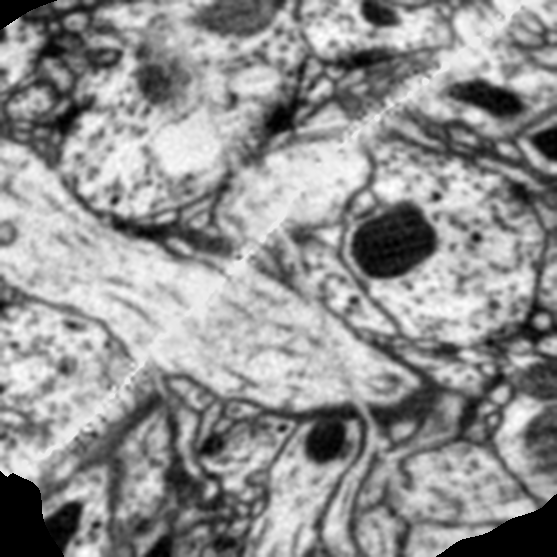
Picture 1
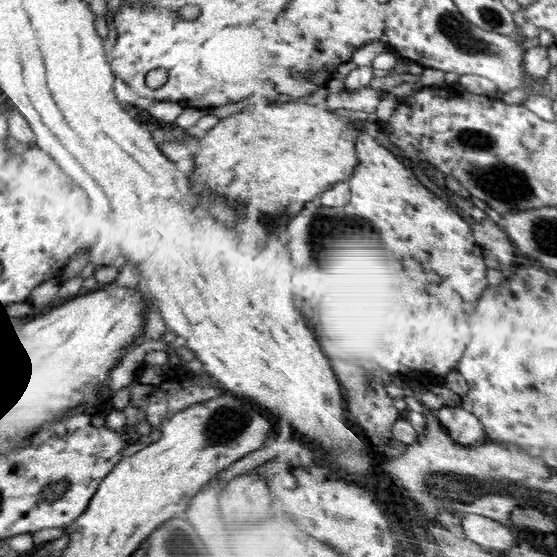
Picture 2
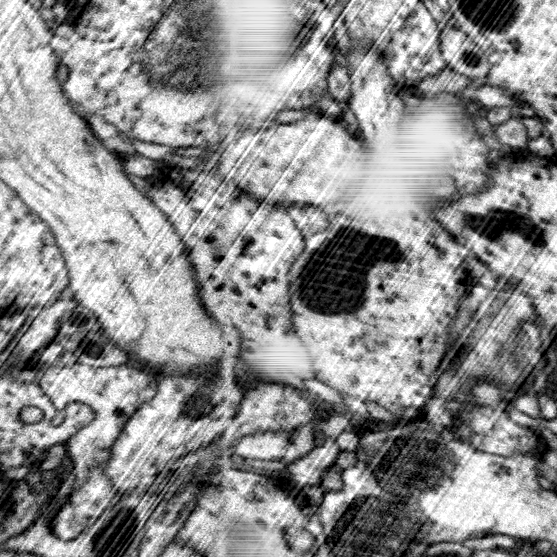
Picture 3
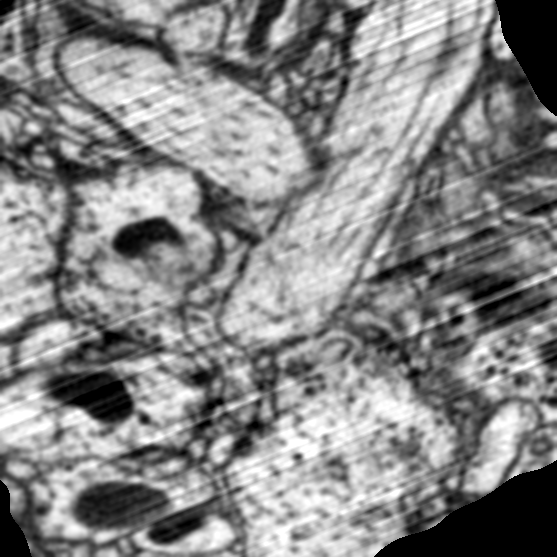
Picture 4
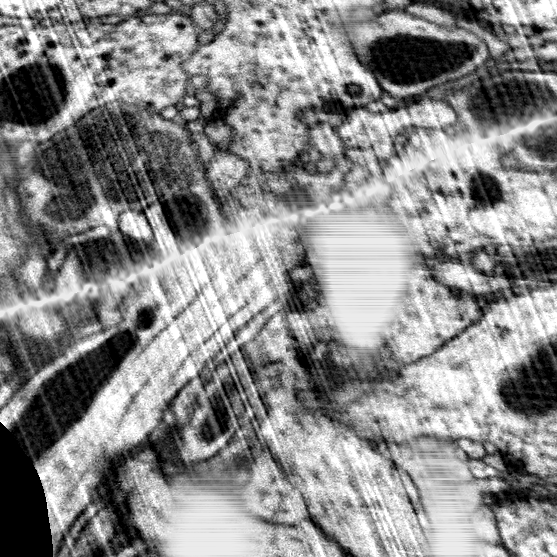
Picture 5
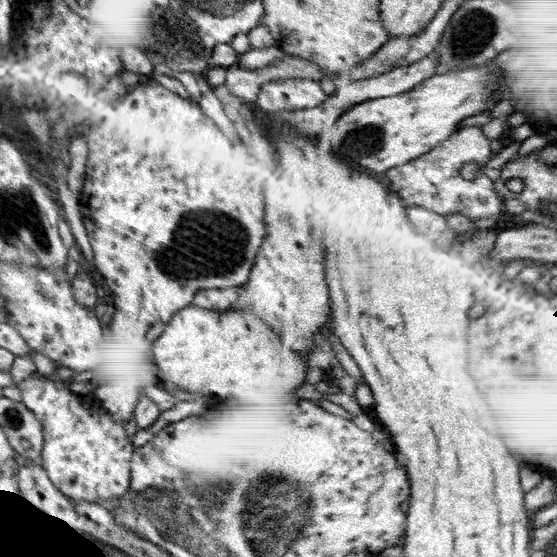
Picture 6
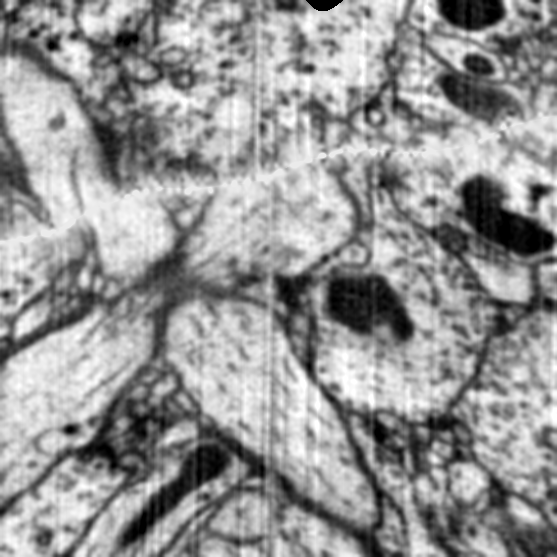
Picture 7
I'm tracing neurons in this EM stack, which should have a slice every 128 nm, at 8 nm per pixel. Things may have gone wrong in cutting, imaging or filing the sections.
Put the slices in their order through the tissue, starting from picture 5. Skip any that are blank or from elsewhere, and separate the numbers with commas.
5, 4, 7, 2, 1, 6, 3

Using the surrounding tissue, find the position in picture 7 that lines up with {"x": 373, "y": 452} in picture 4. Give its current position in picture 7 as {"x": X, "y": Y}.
{"x": 247, "y": 51}

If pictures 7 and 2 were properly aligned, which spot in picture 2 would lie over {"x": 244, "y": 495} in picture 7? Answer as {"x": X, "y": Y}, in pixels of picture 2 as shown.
{"x": 255, "y": 465}

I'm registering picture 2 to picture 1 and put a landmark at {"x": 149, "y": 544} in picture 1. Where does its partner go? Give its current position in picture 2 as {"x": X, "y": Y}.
{"x": 33, "y": 426}

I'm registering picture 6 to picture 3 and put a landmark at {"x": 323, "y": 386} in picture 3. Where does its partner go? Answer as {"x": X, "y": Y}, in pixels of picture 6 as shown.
{"x": 226, "y": 136}

